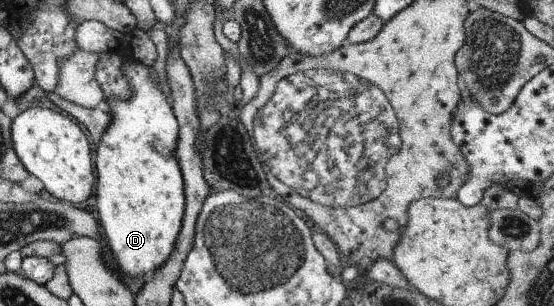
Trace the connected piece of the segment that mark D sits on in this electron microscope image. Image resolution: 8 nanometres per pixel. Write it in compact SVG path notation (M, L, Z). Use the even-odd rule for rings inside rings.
M133 57L127 58L123 63L123 75L127 77L133 89L133 97L127 101L117 97L104 99L103 107L109 112L111 123L107 123L107 129L103 131L103 135L99 137L101 141L97 143L97 185L94 194L97 199L98 221L111 247L111 253L123 275L131 275L135 279L144 277L149 271L153 273L153 269L159 269L169 259L169 253L173 253L173 243L177 241L177 235L181 231L186 199L181 167L172 150L179 137L179 125L173 108L160 87L151 81L150 67ZM153 143L161 143L170 151L163 155Z

